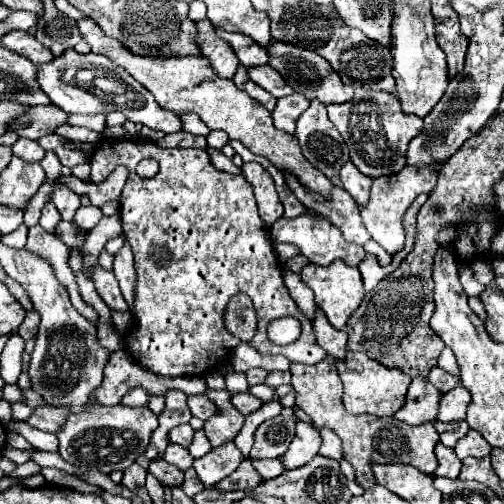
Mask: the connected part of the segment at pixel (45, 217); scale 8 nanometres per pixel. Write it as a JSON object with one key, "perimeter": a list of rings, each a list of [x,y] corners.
{"perimeter":[[[46,203],[42,209],[42,217],[40,217],[40,225],[44,227],[44,231],[48,233],[56,233],[56,225],[60,223],[60,213],[52,203]]]}

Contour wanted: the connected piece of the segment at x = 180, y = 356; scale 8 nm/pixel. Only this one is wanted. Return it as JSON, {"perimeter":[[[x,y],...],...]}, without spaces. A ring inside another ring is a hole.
{"perimeter":[[[102,139],[98,149],[90,157],[92,181],[102,183],[118,165],[128,169],[126,187],[120,199],[120,217],[124,223],[124,237],[128,239],[134,253],[136,267],[136,289],[134,289],[134,305],[132,305],[132,327],[124,335],[126,351],[148,371],[164,377],[182,377],[182,375],[208,375],[216,371],[222,359],[240,343],[238,337],[232,337],[224,329],[224,309],[232,295],[246,293],[258,315],[258,331],[250,345],[254,345],[260,353],[280,353],[288,357],[292,363],[320,363],[326,357],[326,351],[316,343],[312,321],[306,319],[290,297],[284,279],[282,267],[272,247],[272,239],[260,221],[256,199],[252,185],[242,175],[230,175],[218,171],[204,149],[162,149],[154,143],[136,145],[134,141],[118,141],[118,139]],[[152,157],[160,163],[160,171],[152,179],[140,179],[136,175],[136,165],[140,159]],[[280,317],[296,317],[302,323],[302,335],[298,341],[290,345],[274,345],[268,339],[266,327],[270,321]]]}

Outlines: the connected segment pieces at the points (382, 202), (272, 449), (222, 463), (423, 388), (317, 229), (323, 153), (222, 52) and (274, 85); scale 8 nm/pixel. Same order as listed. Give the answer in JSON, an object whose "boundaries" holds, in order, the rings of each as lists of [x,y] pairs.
{"boundaries":[[[[430,163],[422,169],[406,165],[398,175],[374,179],[370,201],[366,207],[360,207],[360,211],[362,211],[364,225],[366,225],[368,233],[372,235],[372,239],[376,243],[380,243],[390,255],[396,255],[396,253],[400,253],[400,249],[404,249],[404,237],[406,237],[406,231],[402,225],[404,213],[420,193],[430,193],[434,189],[434,185],[438,181],[438,171],[440,171],[438,163]]],[[[278,415],[274,419],[264,421],[254,433],[254,445],[250,451],[252,459],[266,457],[282,457],[294,437],[296,419]]],[[[224,443],[216,449],[212,449],[208,455],[200,457],[194,461],[194,469],[200,477],[200,481],[206,487],[216,485],[218,481],[222,481],[224,477],[228,477],[232,471],[236,471],[236,467],[244,461],[242,453],[236,449],[236,445]]],[[[414,377],[408,387],[406,403],[392,417],[408,425],[422,425],[434,421],[440,397],[442,393],[436,391],[436,387],[430,381],[426,381],[424,377]]],[[[304,213],[302,217],[298,219],[278,219],[272,229],[270,229],[270,235],[274,239],[274,243],[292,243],[300,249],[300,253],[310,261],[310,263],[316,263],[316,265],[330,265],[334,259],[342,259],[344,263],[348,265],[358,265],[364,257],[364,247],[362,245],[356,245],[356,243],[348,243],[344,241],[340,229],[336,229],[330,221],[316,221],[314,217],[310,217],[308,213]]],[[[312,101],[310,107],[300,115],[294,137],[298,139],[302,155],[316,169],[320,169],[320,173],[324,173],[332,185],[340,187],[338,173],[350,155],[348,151],[340,151],[344,139],[328,121],[326,107],[320,105],[320,101]]],[[[208,19],[198,21],[196,31],[198,31],[196,45],[198,45],[202,57],[208,59],[210,67],[218,73],[218,77],[232,79],[236,73],[236,67],[238,67],[232,47],[226,41],[220,41],[220,37],[216,35],[216,31]]],[[[262,65],[262,67],[250,67],[248,69],[248,77],[260,85],[262,89],[266,89],[270,95],[274,95],[276,99],[284,97],[286,91],[286,83],[282,79],[282,75],[278,71],[274,71],[270,65]]]]}

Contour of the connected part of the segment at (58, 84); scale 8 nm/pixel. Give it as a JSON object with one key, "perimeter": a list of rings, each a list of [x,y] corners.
{"perimeter":[[[68,49],[62,57],[56,57],[52,63],[38,67],[38,83],[42,91],[52,99],[52,103],[66,113],[108,115],[110,111],[120,111],[126,115],[128,121],[146,125],[154,131],[162,131],[162,133],[182,131],[182,121],[176,113],[160,109],[160,105],[156,105],[148,89],[136,83],[134,77],[130,77],[124,69],[114,65],[104,55],[96,55],[96,53],[80,55],[74,49]]]}

